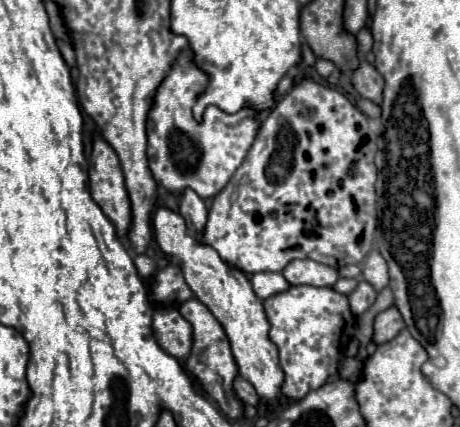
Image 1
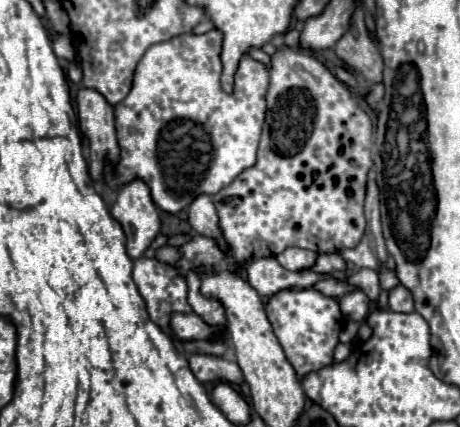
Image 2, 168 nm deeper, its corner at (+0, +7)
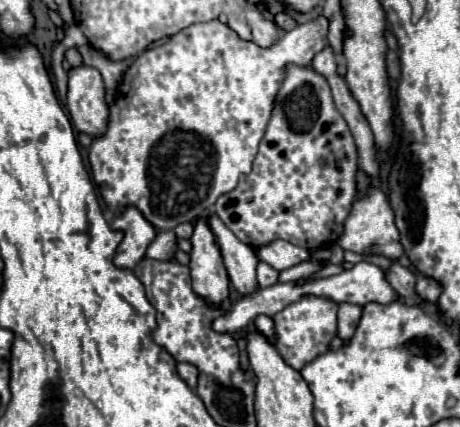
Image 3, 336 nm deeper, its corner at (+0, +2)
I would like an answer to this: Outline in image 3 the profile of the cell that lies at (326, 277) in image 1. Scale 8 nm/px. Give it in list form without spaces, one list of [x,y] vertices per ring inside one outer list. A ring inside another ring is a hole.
[[[274,240],[274,242],[268,242],[266,246],[260,246],[254,250],[258,260],[260,262],[266,262],[268,266],[272,266],[274,270],[286,270],[290,266],[296,266],[304,260],[310,258],[308,250],[306,248],[300,248],[300,246],[294,246],[286,240]]]

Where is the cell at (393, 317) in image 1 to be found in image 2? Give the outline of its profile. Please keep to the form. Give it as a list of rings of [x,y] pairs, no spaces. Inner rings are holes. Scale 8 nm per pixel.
[[[402,285],[394,287],[388,293],[388,309],[396,311],[396,313],[410,313],[410,311],[414,311],[414,303],[412,303],[410,291],[404,289]]]

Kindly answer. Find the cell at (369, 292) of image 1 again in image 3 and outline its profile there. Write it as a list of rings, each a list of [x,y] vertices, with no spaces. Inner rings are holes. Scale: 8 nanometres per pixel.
[[[340,304],[340,310],[338,310],[338,338],[342,340],[350,340],[358,322],[360,322],[360,316],[362,316],[362,308],[356,306],[356,304]]]

